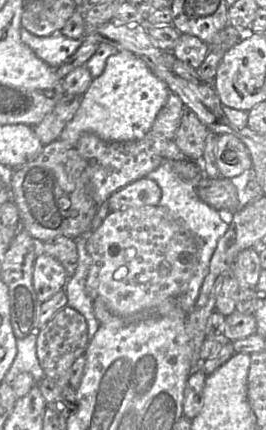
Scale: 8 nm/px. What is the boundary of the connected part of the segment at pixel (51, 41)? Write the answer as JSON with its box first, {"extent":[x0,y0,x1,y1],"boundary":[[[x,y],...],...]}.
{"extent":[20,27,83,69],"boundary":[[[23,27],[20,29],[20,36],[21,40],[32,49],[39,59],[54,69],[72,56],[83,42],[83,38],[65,37],[61,31],[46,37],[35,36]]]}

